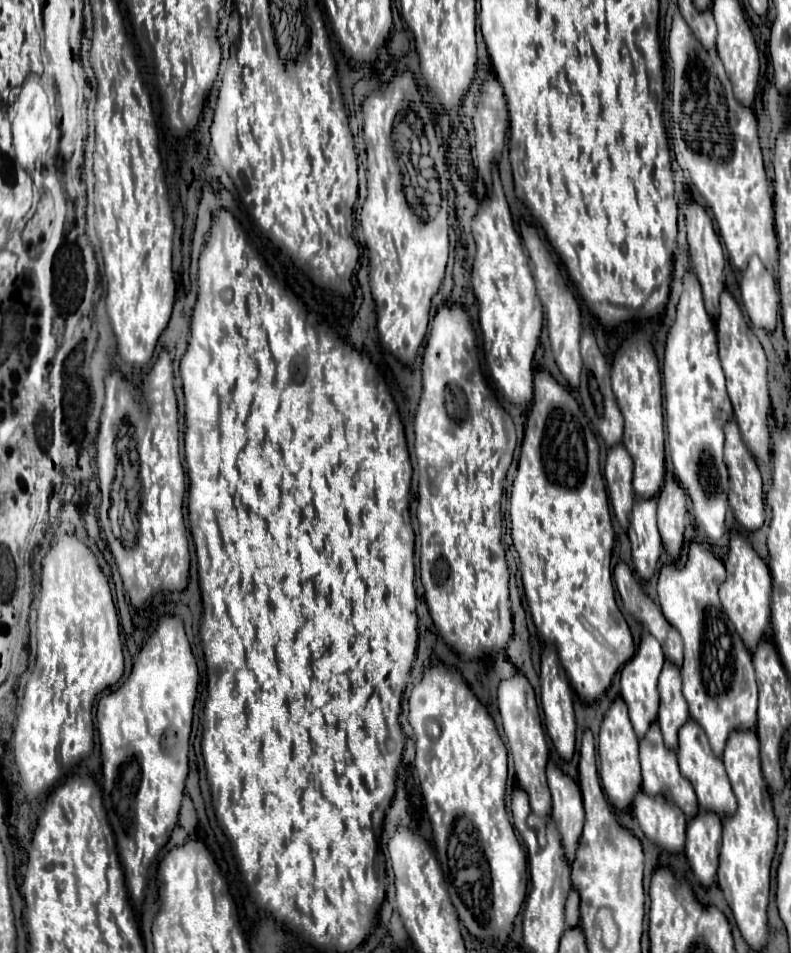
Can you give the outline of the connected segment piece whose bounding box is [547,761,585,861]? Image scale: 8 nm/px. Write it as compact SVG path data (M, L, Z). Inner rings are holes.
M553 761L547 765L547 781L553 799L551 817L563 835L563 847L567 851L567 859L573 861L585 817L583 797L579 795L577 781L567 773L563 773Z

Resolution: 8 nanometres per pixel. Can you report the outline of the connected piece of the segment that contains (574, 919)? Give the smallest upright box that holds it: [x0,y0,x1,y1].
[567,889,579,927]

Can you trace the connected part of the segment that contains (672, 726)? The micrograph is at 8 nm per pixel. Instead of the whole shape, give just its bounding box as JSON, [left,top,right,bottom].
[657,663,689,749]

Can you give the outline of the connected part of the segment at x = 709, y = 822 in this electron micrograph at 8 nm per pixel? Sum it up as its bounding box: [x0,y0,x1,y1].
[685,811,721,887]

